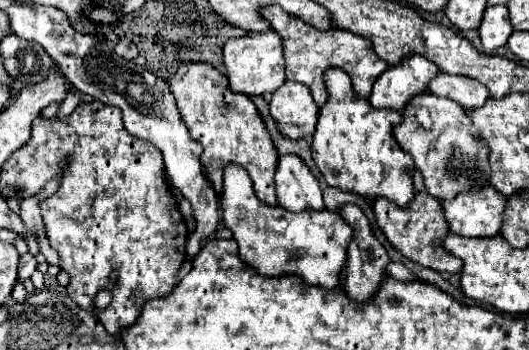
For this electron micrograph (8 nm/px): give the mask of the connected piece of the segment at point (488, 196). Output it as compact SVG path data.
M475 187L443 203L447 223L461 237L493 237L499 235L505 219L507 197L493 187Z

